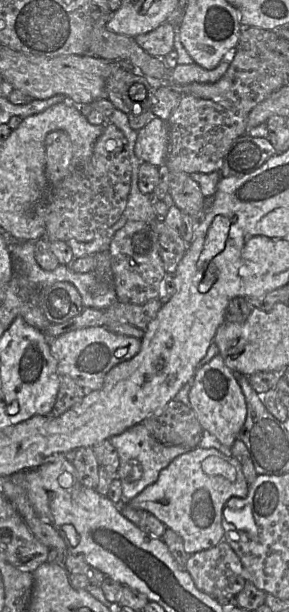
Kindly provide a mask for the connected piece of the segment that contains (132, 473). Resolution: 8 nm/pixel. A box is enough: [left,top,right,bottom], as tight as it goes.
[109,424,194,504]

